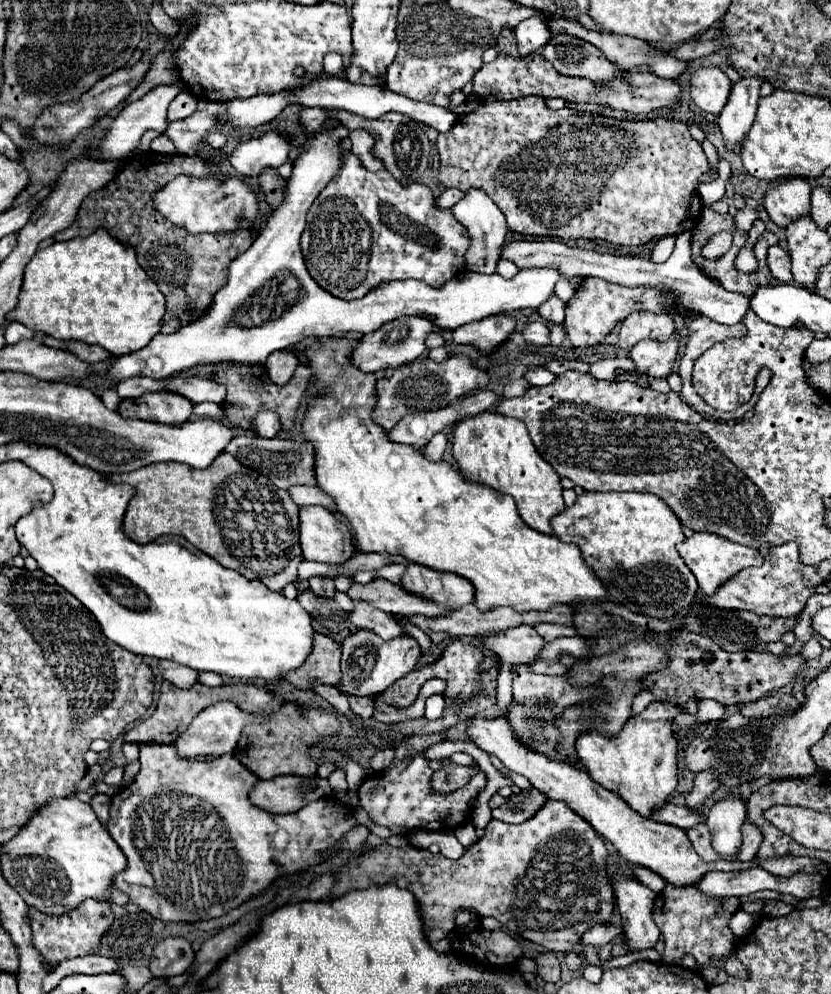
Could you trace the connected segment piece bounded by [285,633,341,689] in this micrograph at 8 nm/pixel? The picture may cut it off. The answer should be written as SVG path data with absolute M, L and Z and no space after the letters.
M315 635L315 645L307 663L291 671L285 679L299 689L313 689L313 681L337 687L341 675L341 643L335 643L327 635Z

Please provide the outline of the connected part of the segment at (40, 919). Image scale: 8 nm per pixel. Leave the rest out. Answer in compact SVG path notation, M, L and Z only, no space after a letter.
M85 899L79 907L63 913L63 915L43 915L41 911L29 907L29 919L33 929L33 947L43 955L43 961L49 967L57 967L61 961L75 959L81 955L91 955L101 945L101 939L113 925L113 911L107 901Z

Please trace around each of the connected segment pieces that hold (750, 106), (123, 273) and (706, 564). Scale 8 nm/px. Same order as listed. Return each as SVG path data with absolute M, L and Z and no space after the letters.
M759 77L735 81L723 111L717 115L717 123L721 127L725 145L731 151L739 149L745 133L749 131L749 127L755 121L761 83L763 83L763 79L759 79Z
M97 229L89 237L53 243L33 255L33 259L25 267L25 283L19 293L19 303L9 313L9 319L15 319L29 329L37 329L55 339L77 339L95 343L107 349L111 355L123 355L145 347L153 339L153 335L159 333L165 305L165 295L139 267L135 249L119 243L113 235L107 235L107 231Z
M693 533L689 539L685 539L683 543L677 545L677 551L679 551L681 559L685 561L685 565L691 569L691 573L695 575L695 579L699 583L699 591L709 597L717 591L719 585L723 585L729 577L733 577L741 569L763 563L763 555L759 551L731 543L729 539L723 539L723 537L711 535L711 533Z

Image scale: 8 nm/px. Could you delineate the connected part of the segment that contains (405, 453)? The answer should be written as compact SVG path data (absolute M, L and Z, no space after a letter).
M329 337L301 351L309 359L307 367L313 373L307 395L309 405L301 425L303 437L315 451L317 485L335 501L337 511L351 523L355 549L359 553L399 553L403 557L407 555L409 561L431 569L463 575L475 585L475 605L481 611L489 611L497 605L511 605L517 611L545 611L553 603L573 603L579 637L595 639L595 631L611 627L613 621L609 615L595 607L599 599L607 599L607 591L585 565L577 545L563 543L555 535L543 535L527 527L519 517L511 495L483 483L467 481L463 471L445 459L431 461L425 451L415 451L415 447L403 447L403 443L391 443L387 439L387 431L371 419L371 411L377 403L377 379L373 373L363 373L351 363L353 349L359 343L359 339Z

